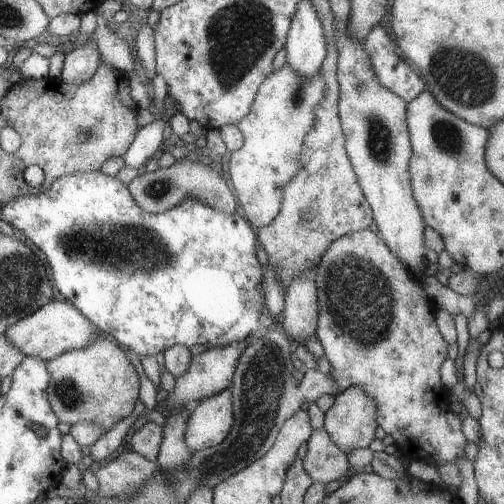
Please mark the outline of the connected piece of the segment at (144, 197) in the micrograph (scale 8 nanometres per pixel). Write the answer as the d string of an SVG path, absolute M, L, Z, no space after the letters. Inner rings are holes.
M177 159L167 168L158 168L151 172L141 170L125 189L129 192L135 205L140 206L146 213L160 213L177 206L183 199L198 200L205 206L220 213L231 214L237 203L231 191L229 181L224 181L219 169L212 164L205 165L200 161Z

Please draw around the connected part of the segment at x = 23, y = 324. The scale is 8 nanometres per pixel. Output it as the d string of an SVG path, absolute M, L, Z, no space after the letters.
M49 301L35 312L21 317L4 330L4 338L15 345L26 357L31 355L44 361L55 358L61 353L83 349L98 336L104 335L84 314L67 301Z

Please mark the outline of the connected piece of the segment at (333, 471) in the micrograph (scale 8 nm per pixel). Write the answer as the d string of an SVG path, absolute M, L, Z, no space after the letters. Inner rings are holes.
M323 427L312 429L306 442L305 456L300 463L311 480L324 485L332 480L347 478L352 470L344 452Z

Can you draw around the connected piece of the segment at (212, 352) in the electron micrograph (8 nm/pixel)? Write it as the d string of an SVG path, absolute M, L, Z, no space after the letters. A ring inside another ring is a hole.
M237 341L222 347L211 347L190 358L185 374L174 380L173 390L168 394L166 409L169 413L173 409L190 409L202 398L213 393L218 393L225 387L230 386L234 366L239 353L245 348L247 341Z

